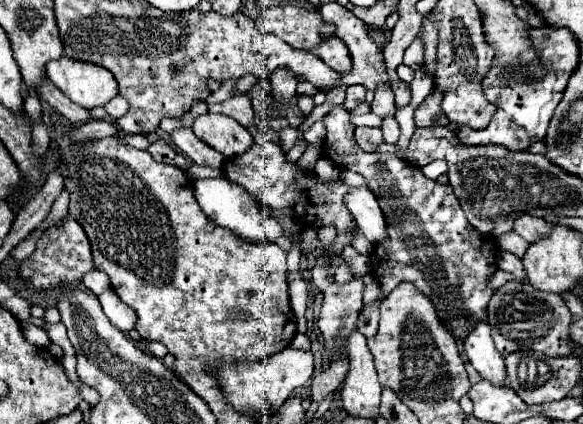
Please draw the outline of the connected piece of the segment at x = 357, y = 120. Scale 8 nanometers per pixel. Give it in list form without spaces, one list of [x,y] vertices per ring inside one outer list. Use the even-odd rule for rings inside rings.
[[[369,112],[364,115],[352,115],[350,117],[351,122],[355,126],[368,126],[368,127],[375,127],[381,128],[383,119],[378,117],[376,114]]]

